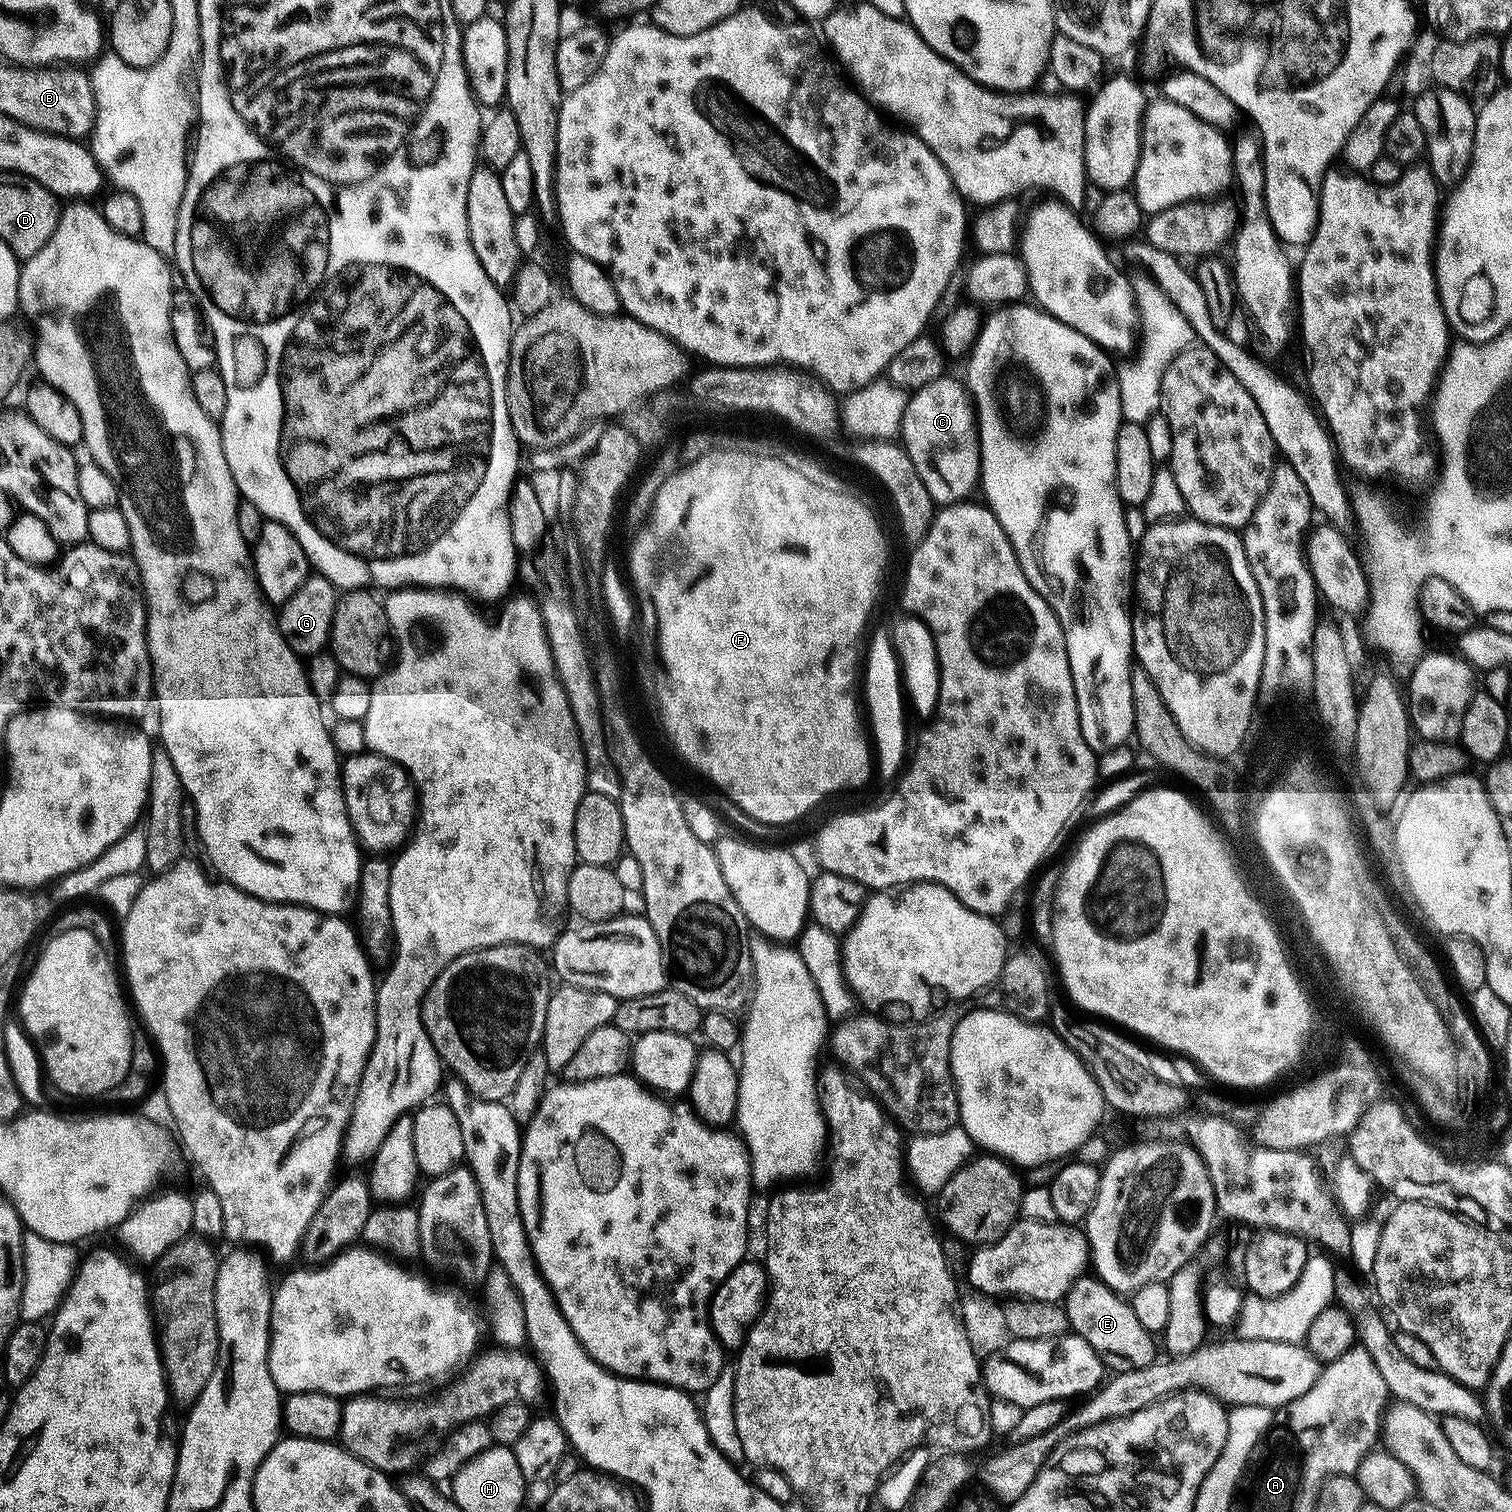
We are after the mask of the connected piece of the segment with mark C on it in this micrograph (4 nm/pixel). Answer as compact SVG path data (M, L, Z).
M941 374L936 380L931 380L917 392L907 397L902 422L900 423L899 439L907 452L910 462L914 462L914 470L918 470L918 478L926 486L937 505L947 506L963 501L977 487L980 478L980 448L976 434L976 417L974 405L968 395L968 389L963 383L951 380L948 374Z

